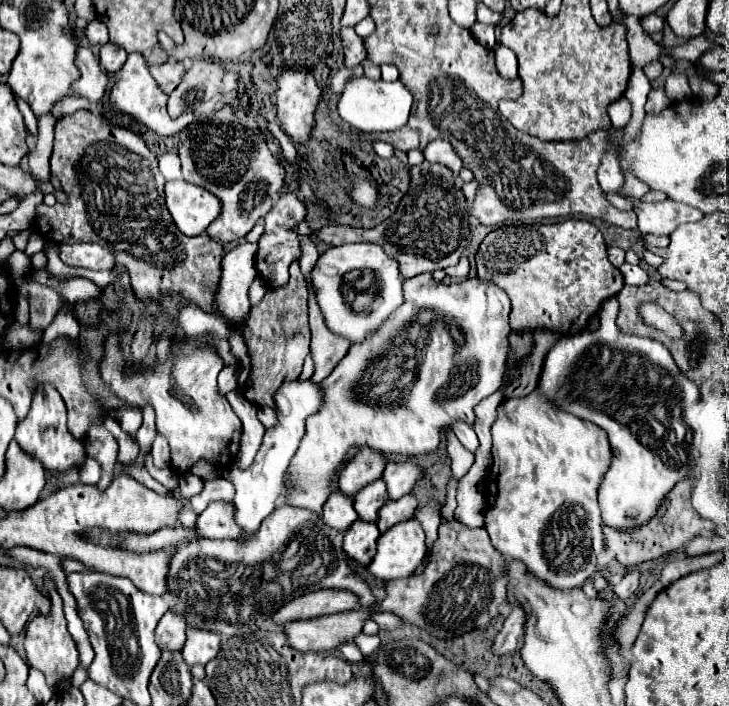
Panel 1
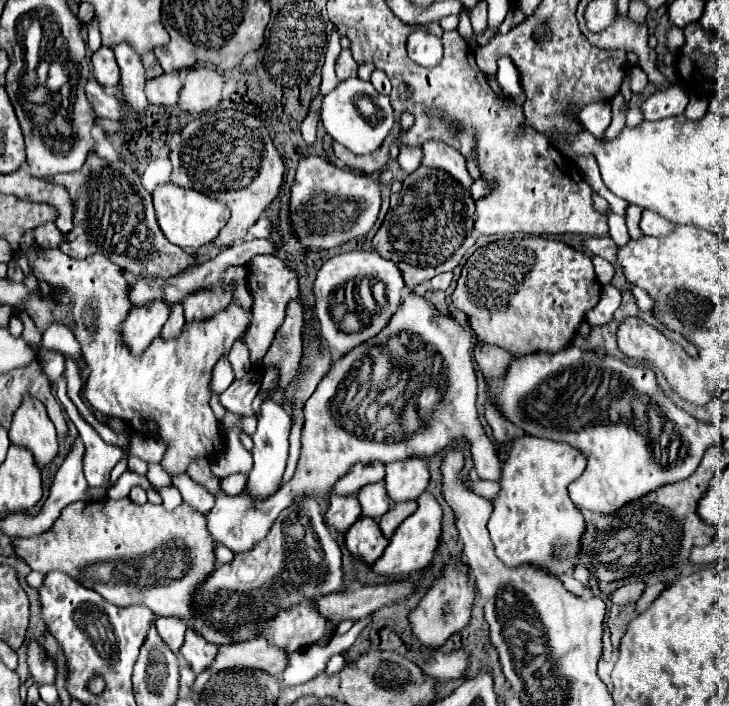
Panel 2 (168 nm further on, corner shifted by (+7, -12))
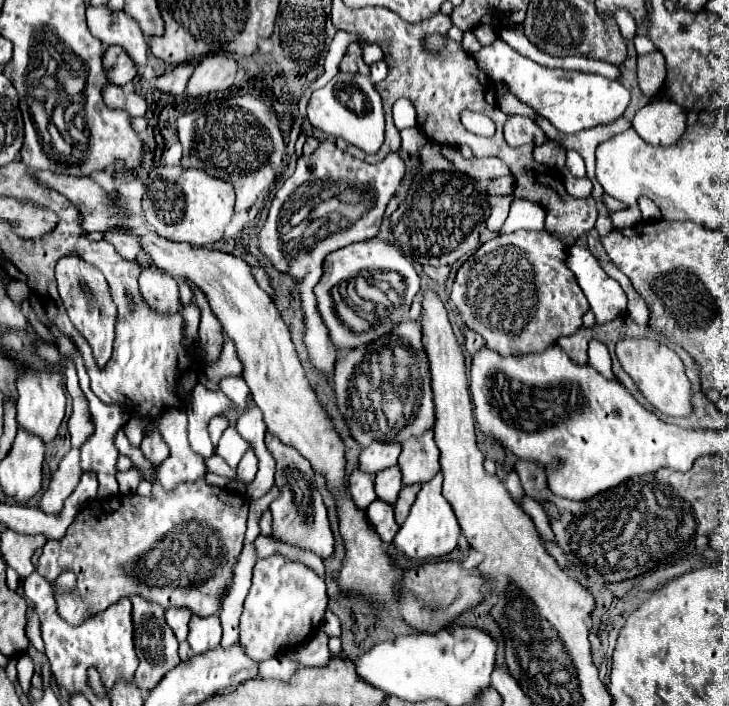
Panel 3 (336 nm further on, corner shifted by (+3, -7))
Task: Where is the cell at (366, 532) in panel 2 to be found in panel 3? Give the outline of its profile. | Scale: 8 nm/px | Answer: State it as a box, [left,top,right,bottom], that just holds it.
[367,501,399,543]

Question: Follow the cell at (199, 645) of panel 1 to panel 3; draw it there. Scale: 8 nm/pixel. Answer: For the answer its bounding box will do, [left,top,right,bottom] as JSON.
[187,615,221,653]

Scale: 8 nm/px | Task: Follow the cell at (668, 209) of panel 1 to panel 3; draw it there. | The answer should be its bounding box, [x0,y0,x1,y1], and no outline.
[639,197,661,221]

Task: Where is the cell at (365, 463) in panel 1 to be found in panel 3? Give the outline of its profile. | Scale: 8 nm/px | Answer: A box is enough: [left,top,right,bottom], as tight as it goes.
[359,443,401,475]

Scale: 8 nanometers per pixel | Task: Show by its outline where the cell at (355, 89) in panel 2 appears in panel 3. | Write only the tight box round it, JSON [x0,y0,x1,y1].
[307,73,385,155]

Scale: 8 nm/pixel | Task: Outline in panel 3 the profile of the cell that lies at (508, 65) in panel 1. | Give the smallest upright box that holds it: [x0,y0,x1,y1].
[473,39,629,135]

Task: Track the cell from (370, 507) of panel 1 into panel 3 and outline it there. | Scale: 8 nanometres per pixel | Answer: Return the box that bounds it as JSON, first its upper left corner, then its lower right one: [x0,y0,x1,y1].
[375,465,403,503]

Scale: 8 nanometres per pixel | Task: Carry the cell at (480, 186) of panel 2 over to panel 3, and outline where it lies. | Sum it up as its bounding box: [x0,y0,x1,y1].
[487,175,514,195]

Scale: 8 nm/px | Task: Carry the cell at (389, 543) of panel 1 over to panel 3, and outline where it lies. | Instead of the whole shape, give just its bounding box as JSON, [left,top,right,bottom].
[393,473,461,559]

